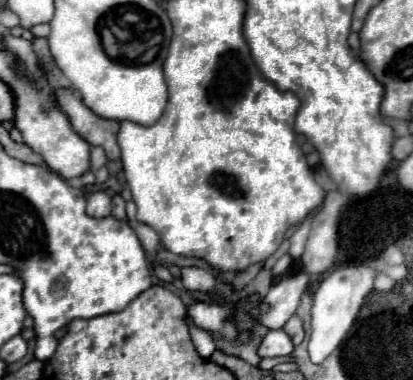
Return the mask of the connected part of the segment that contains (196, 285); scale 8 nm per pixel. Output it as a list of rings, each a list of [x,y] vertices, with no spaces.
[[[186,266],[182,268],[182,284],[188,290],[198,290],[198,292],[212,292],[216,286],[214,276],[204,270],[204,268],[196,268],[196,266]]]

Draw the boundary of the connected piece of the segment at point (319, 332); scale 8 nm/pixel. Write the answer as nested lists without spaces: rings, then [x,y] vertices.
[[[346,266],[332,270],[314,292],[312,302],[312,336],[308,340],[308,352],[310,360],[320,364],[326,360],[326,356],[344,340],[350,326],[354,324],[360,306],[364,304],[364,298],[374,290],[374,280],[380,274],[374,266]]]

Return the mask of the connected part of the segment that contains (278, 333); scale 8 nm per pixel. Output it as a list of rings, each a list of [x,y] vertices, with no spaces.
[[[280,328],[280,330],[270,330],[260,348],[258,348],[258,354],[262,358],[274,358],[274,356],[286,356],[286,354],[292,354],[294,352],[294,344],[292,344],[292,338]]]

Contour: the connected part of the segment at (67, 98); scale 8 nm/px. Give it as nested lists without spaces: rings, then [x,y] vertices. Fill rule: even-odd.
[[[56,88],[56,100],[60,100],[60,108],[68,112],[72,128],[76,128],[76,132],[80,132],[80,136],[84,136],[90,146],[102,146],[108,160],[120,158],[120,148],[116,144],[116,120],[106,120],[90,112],[84,102],[72,92],[72,88]]]

